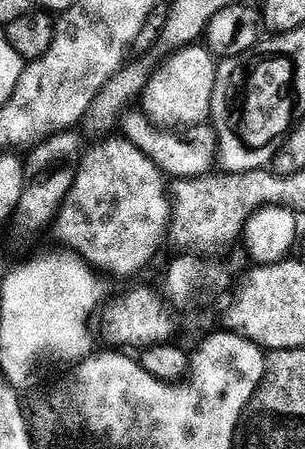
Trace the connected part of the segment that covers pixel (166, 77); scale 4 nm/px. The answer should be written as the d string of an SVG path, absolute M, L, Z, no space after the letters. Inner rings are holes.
M203 46L181 48L162 60L139 99L151 124L164 130L184 130L206 123L211 116L217 65L213 53Z

